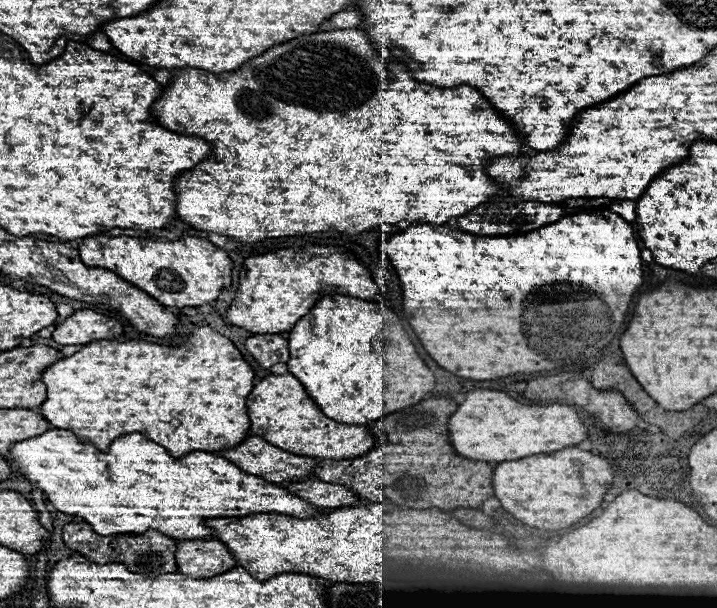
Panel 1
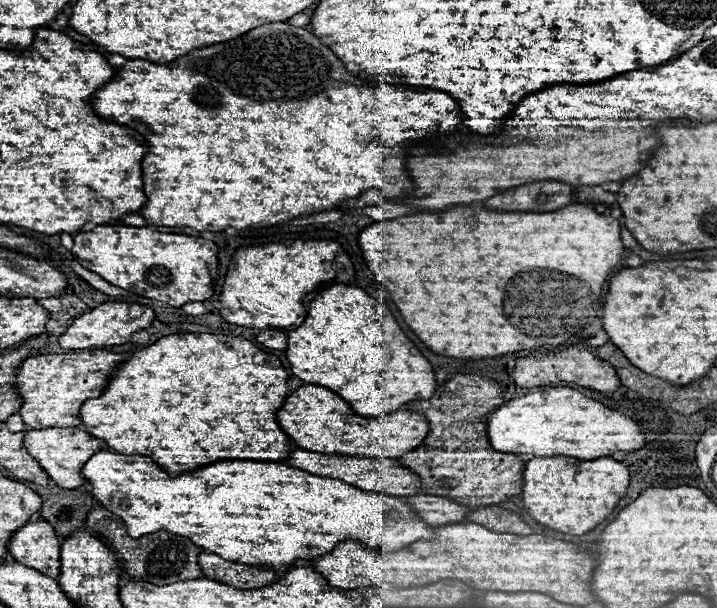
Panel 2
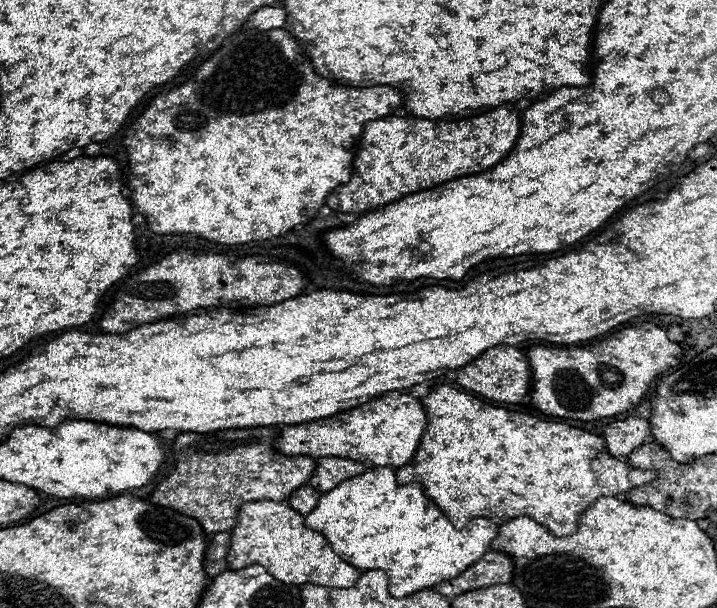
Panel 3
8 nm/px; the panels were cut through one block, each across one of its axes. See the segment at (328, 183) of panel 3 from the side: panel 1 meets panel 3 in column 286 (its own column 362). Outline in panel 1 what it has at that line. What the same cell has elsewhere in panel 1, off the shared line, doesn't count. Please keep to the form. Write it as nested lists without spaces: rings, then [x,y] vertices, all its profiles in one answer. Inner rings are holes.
[[[356,28],[346,30],[330,30],[330,32],[314,32],[302,34],[298,38],[286,40],[278,46],[268,48],[260,56],[248,60],[242,68],[234,72],[208,72],[200,68],[180,68],[174,70],[170,84],[162,88],[162,94],[154,100],[150,112],[164,128],[184,134],[198,136],[210,144],[210,154],[196,168],[182,172],[174,180],[176,192],[176,216],[178,220],[190,224],[192,228],[218,232],[222,236],[236,238],[240,242],[262,242],[266,238],[282,238],[282,236],[298,236],[310,232],[344,232],[344,234],[360,234],[364,230],[372,230],[382,223],[396,224],[402,220],[408,222],[426,222],[434,226],[442,226],[452,216],[464,216],[470,208],[476,208],[486,198],[494,196],[500,186],[488,180],[484,172],[484,164],[492,160],[492,156],[508,156],[510,152],[522,152],[524,144],[514,126],[508,124],[486,100],[482,100],[476,88],[460,85],[454,88],[439,88],[422,84],[410,76],[410,70],[404,62],[394,56],[384,60],[376,48],[368,42],[366,34]]]

